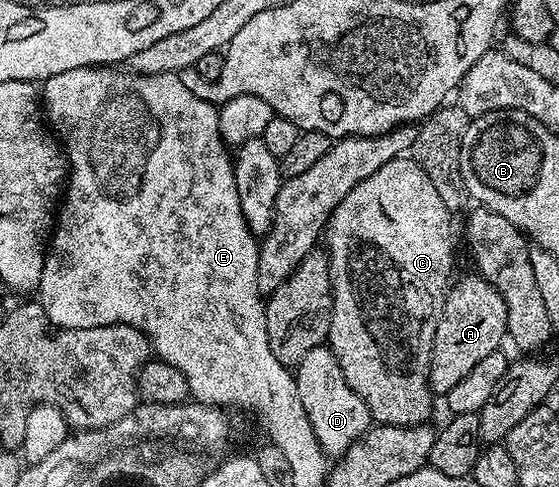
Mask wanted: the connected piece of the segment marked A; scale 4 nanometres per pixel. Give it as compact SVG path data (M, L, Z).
M458 275L450 283L449 290L445 293L445 305L441 311L441 317L435 326L435 342L429 367L429 386L437 394L449 392L451 386L463 382L463 378L467 378L467 374L471 374L471 370L475 370L475 366L483 362L483 358L487 358L487 354L498 351L502 347L501 339L504 341L507 336L505 330L507 306L503 302L501 293L490 286L486 280L481 279L480 275L472 275L461 277Z

